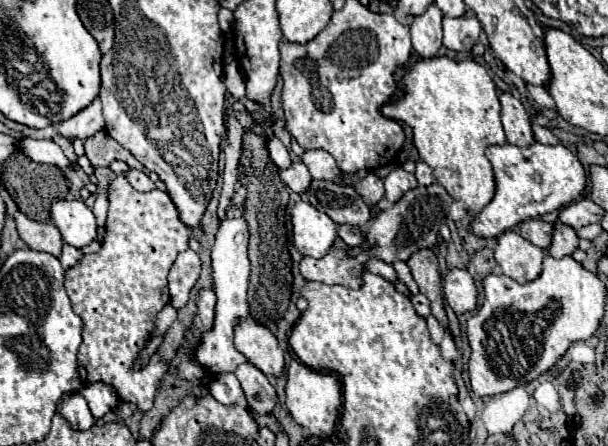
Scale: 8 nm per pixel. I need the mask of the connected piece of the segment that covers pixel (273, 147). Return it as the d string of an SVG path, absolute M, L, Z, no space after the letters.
M270 137L268 139L268 151L270 151L270 157L274 159L274 163L280 169L288 169L288 165L292 165L292 159L290 159L288 149L276 137Z

